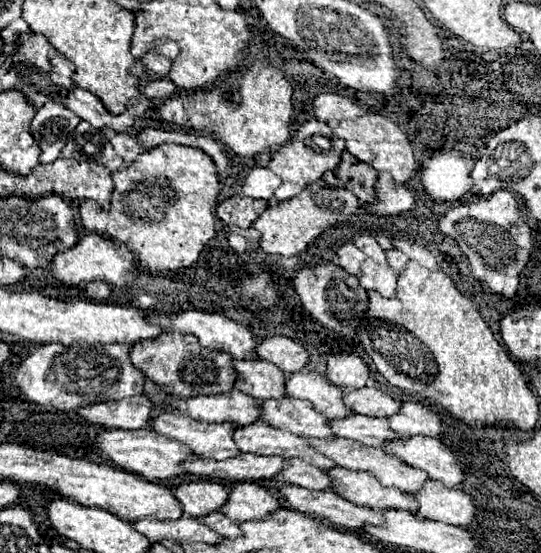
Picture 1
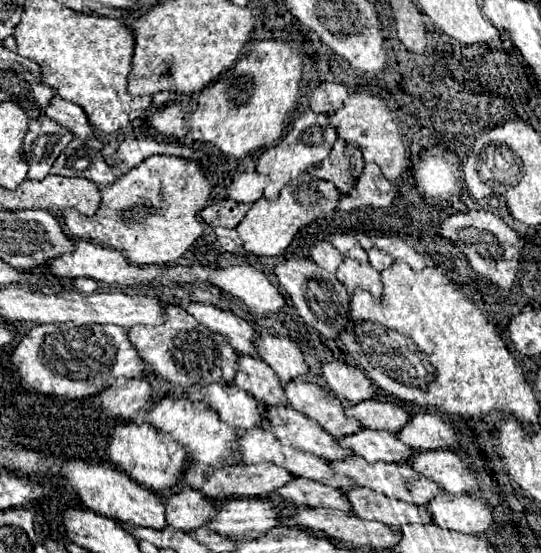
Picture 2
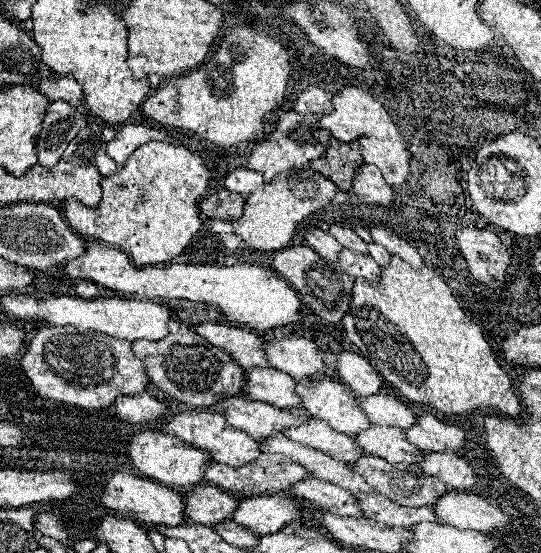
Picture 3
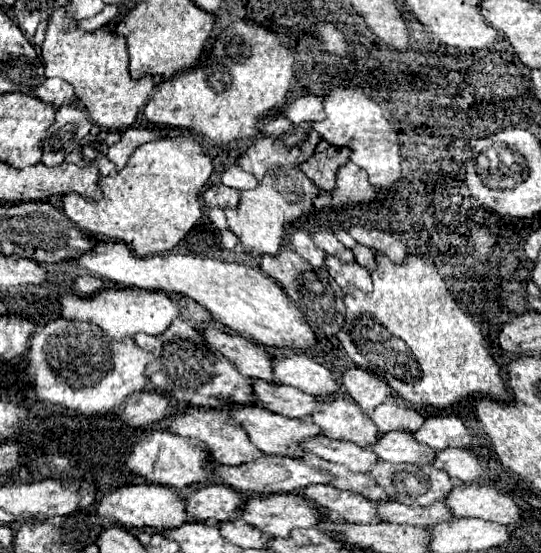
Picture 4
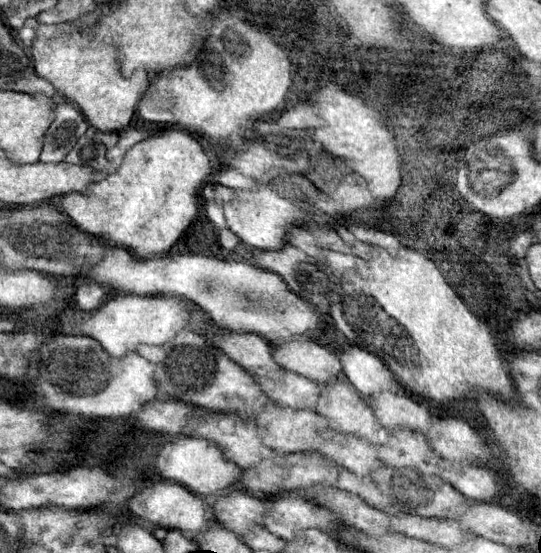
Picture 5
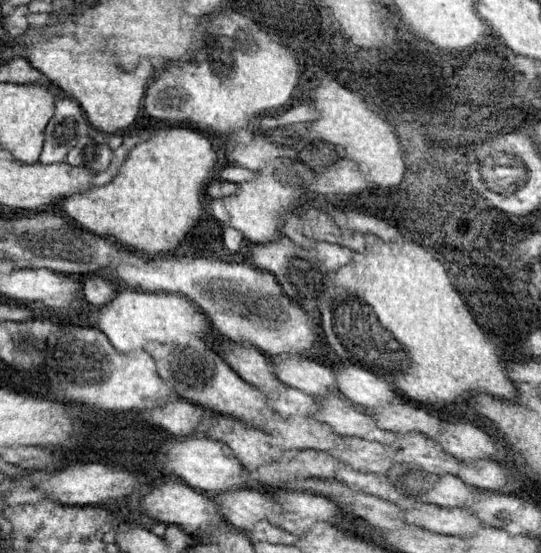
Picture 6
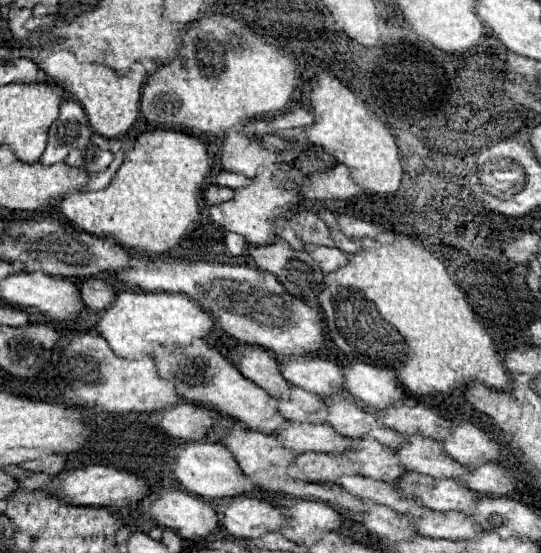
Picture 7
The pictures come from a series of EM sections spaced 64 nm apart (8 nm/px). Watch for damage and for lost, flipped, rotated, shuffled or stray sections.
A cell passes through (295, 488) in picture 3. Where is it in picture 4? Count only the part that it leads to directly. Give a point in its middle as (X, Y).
(350, 505)

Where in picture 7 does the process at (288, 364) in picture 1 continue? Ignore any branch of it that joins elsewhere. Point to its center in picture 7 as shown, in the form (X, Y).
(324, 378)

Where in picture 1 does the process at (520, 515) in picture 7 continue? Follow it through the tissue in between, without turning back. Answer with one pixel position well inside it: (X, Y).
(436, 503)

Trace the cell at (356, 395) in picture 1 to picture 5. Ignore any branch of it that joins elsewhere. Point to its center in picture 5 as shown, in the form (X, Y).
(389, 409)

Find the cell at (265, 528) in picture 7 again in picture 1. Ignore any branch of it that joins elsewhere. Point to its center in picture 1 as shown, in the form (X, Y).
(199, 498)

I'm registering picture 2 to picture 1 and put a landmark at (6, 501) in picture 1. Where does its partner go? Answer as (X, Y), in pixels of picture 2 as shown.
(9, 499)

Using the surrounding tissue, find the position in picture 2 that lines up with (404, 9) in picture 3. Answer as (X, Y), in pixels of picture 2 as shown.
(409, 4)

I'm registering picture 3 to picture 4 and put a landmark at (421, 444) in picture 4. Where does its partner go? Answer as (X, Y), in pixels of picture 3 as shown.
(419, 446)

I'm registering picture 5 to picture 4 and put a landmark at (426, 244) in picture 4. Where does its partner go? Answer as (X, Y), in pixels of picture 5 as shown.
(424, 244)

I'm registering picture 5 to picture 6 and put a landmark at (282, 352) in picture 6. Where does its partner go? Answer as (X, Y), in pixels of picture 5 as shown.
(290, 341)

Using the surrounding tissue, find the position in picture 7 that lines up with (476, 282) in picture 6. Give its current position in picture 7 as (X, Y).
(475, 277)

